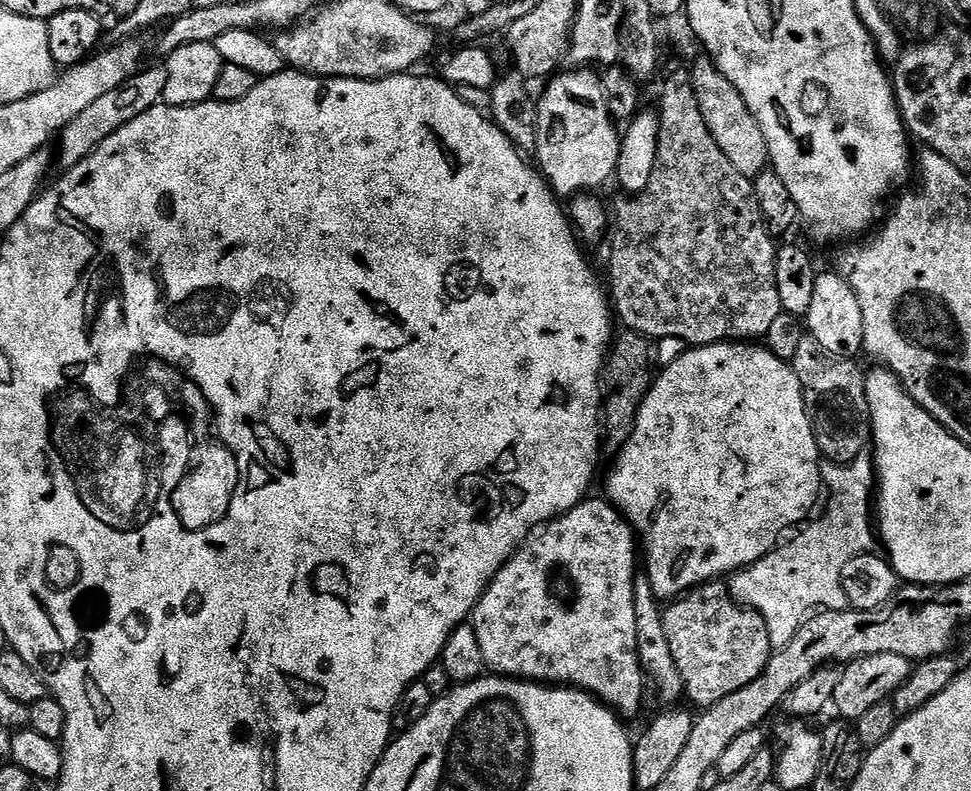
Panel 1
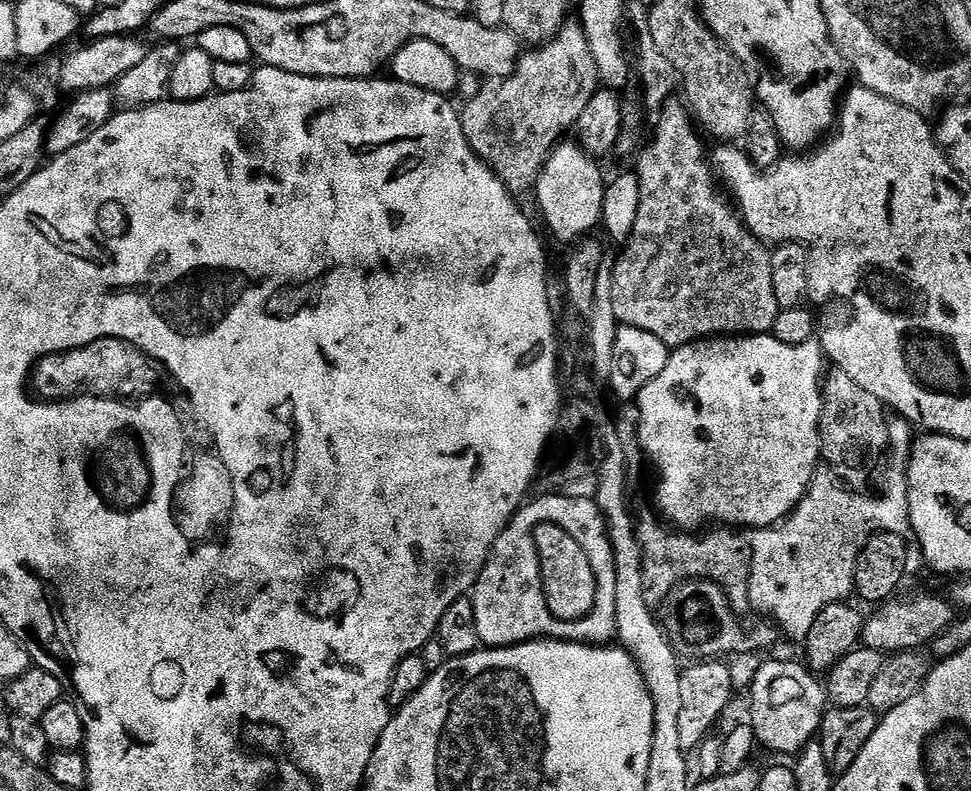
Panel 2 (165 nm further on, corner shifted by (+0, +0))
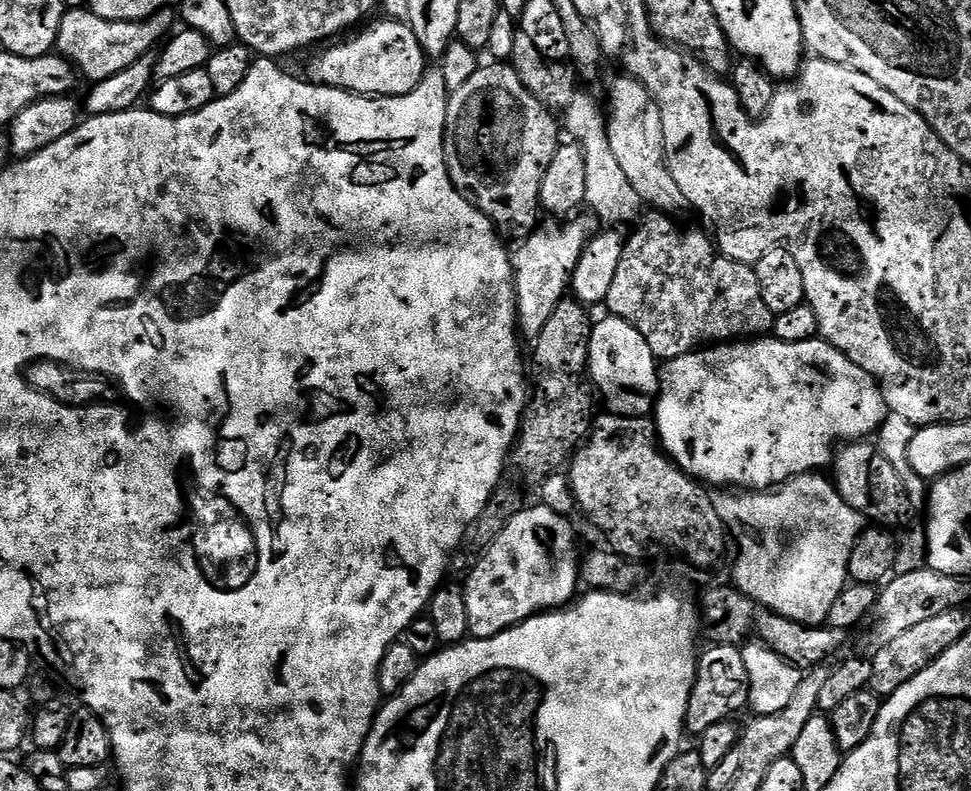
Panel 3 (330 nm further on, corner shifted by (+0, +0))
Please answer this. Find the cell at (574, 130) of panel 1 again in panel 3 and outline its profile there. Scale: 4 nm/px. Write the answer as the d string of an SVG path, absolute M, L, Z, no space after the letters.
M564 224L561 228L540 226L525 239L528 241L517 252L511 253L516 318L525 341L535 342L539 338L539 332L554 313L555 306L569 295L572 275L589 239L590 232L580 224Z

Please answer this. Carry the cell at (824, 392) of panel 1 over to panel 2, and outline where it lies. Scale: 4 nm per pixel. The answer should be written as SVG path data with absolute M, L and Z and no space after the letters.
M839 370L829 371L825 375L822 391L824 401L820 411L820 454L823 463L837 481L843 482L849 489L867 489L888 448L889 413L884 403L874 398L874 394L862 390L862 386L858 386L850 374Z

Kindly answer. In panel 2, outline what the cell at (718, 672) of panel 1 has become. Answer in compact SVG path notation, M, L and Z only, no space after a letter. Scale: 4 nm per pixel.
M655 511L652 512L637 515L634 520L638 546L642 546L642 598L646 598L646 606L656 610L667 604L672 591L686 580L709 580L724 591L735 612L747 613L750 608L751 543L728 526L716 526L708 530L713 532L703 534L673 530Z

